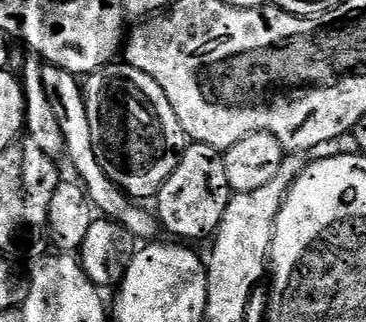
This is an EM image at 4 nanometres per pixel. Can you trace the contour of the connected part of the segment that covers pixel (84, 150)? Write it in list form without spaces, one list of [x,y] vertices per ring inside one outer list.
[[[45,66],[43,77],[44,92],[48,94],[47,106],[54,116],[54,122],[62,129],[62,137],[66,148],[66,156],[72,162],[72,167],[77,171],[79,182],[88,193],[93,208],[101,216],[115,219],[131,233],[134,237],[142,229],[144,217],[140,215],[140,205],[137,205],[129,196],[117,187],[116,182],[111,179],[102,169],[98,157],[94,153],[94,137],[90,137],[90,121],[88,110],[84,100],[84,89],[81,80],[77,76],[64,71],[61,67]]]

